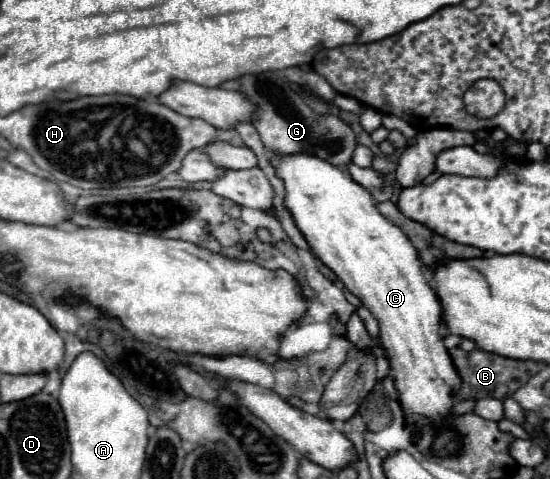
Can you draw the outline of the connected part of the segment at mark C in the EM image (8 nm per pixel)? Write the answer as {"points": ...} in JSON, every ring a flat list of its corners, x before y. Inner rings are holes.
{"points":[[298,153,298,157,278,157,274,169,286,187,284,207,292,213,294,223,306,237,312,253,326,267,330,267,336,273,336,277,378,319,380,345,388,353,390,369,394,373,394,383,400,393,400,405,406,423,414,429,414,423,418,419,448,419,450,409,454,405,454,393,460,385,460,377,452,365,446,347,442,345,442,307,430,283,426,281,426,275,422,273,422,263,418,261,414,245,410,245,408,237,394,223,386,221,386,217,378,213,370,191,362,189,362,185,358,185,350,175,346,175,346,171,338,169,336,165,326,165,326,161,318,161,318,157,314,155]]}

